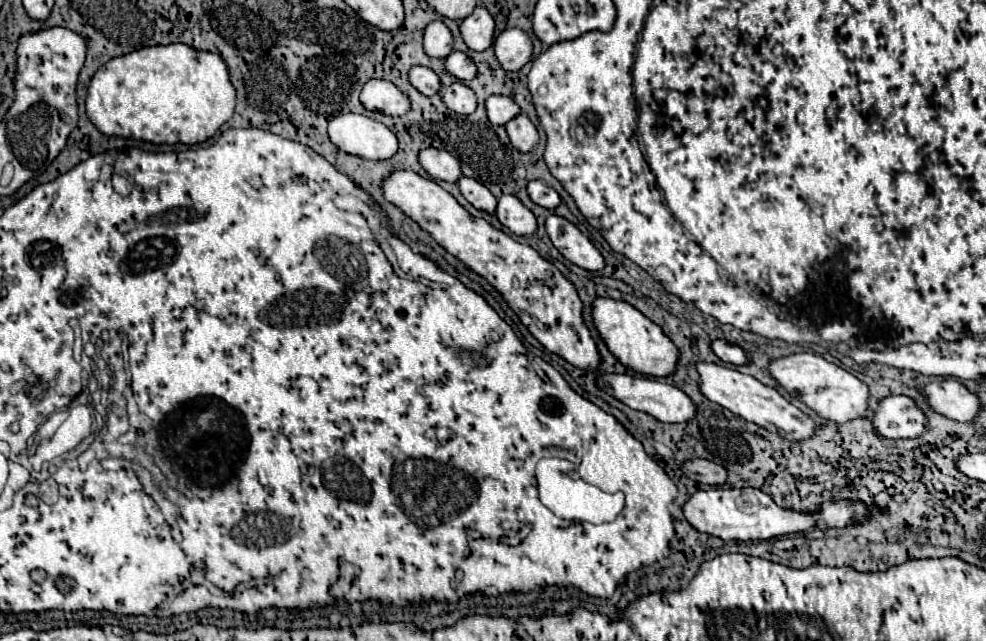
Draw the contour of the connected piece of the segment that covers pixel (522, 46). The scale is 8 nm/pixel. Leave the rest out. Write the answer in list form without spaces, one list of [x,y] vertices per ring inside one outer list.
[[[510,28],[510,30],[500,32],[494,38],[492,48],[494,48],[496,60],[500,62],[500,66],[506,72],[518,72],[532,56],[530,38],[518,28]]]

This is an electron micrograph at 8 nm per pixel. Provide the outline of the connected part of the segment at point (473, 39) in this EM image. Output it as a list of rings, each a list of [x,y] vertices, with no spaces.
[[[482,6],[474,8],[474,12],[460,22],[460,34],[464,44],[474,52],[484,52],[490,48],[494,36],[494,20],[490,12]]]

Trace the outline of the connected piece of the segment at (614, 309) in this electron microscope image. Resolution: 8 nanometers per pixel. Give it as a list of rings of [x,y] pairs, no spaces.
[[[596,298],[592,304],[592,320],[606,348],[626,368],[644,376],[654,376],[654,378],[662,378],[674,372],[674,366],[678,360],[676,346],[654,322],[650,322],[642,312],[638,312],[630,304],[622,300],[612,300],[612,298]]]

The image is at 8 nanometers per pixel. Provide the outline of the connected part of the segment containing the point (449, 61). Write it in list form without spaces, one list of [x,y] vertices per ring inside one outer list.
[[[452,52],[446,60],[444,60],[444,70],[450,76],[456,76],[458,80],[472,80],[476,76],[476,66],[474,62],[464,54],[464,52]]]

